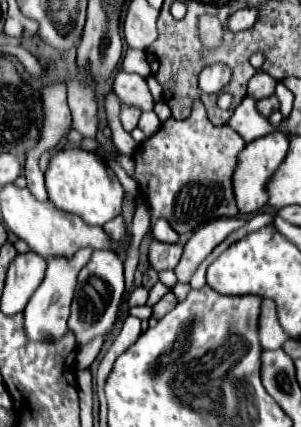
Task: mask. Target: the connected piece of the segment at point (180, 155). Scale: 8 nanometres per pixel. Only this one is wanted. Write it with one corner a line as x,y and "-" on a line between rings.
195,99
193,111
187,119
177,121
169,117
151,139
145,139
143,143
139,143
133,155
135,181
139,183
139,189
145,201
149,203
153,217
163,215
171,223
171,227
179,233
181,241
187,241
199,225
205,225
219,217
235,217
239,209
237,209
235,195
233,195
233,173
237,167
239,153
245,145
247,143
243,141
243,137
229,125
223,125
223,127
211,125
211,121
207,119
205,107
199,99

